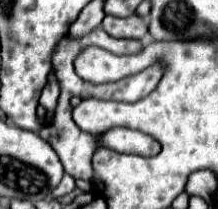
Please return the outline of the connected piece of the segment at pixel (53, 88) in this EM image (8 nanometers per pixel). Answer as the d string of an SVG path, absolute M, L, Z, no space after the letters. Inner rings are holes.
M51 71L51 73L49 73L49 81L47 81L47 85L45 85L43 93L41 93L41 101L39 101L41 107L47 109L45 121L53 121L53 113L55 113L55 105L57 105L59 93L61 93L59 81L57 81L57 77L55 77L55 71Z

